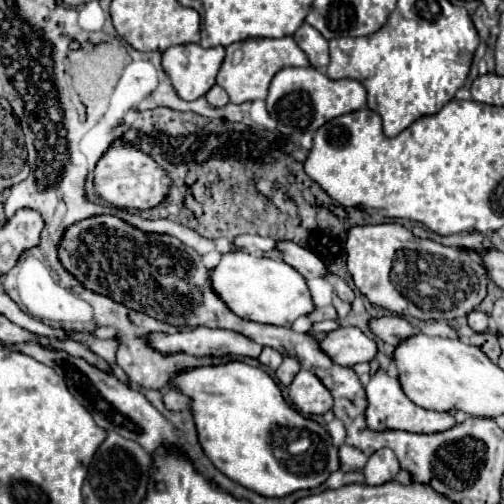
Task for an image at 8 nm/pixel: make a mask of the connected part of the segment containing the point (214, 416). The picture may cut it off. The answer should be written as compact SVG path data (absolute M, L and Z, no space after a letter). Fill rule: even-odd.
M243 361L193 367L179 371L171 379L171 387L191 399L199 443L211 463L229 479L259 495L285 497L299 489L313 489L339 469L337 447L331 443L329 433L297 413L283 399L275 381L259 367ZM283 427L289 429L287 437L281 435ZM299 439L309 439L309 447L301 453L289 451Z

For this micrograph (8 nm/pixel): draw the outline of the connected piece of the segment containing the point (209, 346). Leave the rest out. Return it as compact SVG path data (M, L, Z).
M195 327L191 331L167 335L167 333L153 333L149 335L151 345L161 353L185 351L197 357L223 357L223 355L243 355L243 357L257 357L261 353L261 345L251 341L249 337L227 331L227 329L209 329L209 327Z

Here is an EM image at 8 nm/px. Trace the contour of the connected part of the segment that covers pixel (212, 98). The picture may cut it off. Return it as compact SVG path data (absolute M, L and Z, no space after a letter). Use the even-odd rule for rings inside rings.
M213 85L209 91L207 91L207 101L213 105L213 107L223 107L229 103L229 97L225 93L225 89L221 89L219 85Z

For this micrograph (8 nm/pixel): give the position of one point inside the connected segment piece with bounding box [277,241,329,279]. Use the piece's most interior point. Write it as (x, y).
(306, 262)

